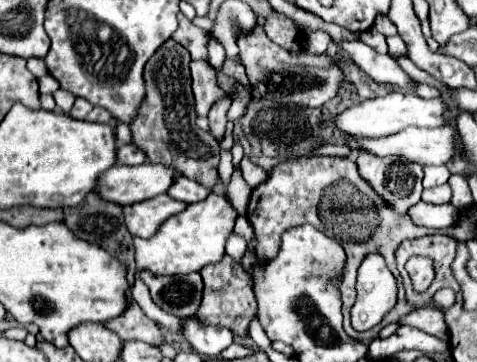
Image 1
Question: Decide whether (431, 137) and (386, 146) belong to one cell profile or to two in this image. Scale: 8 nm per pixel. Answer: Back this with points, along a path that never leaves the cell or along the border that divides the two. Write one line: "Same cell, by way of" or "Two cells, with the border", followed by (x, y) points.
Same cell, by way of (409, 140)

